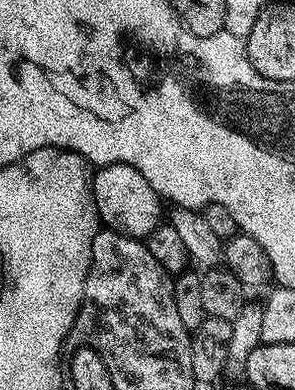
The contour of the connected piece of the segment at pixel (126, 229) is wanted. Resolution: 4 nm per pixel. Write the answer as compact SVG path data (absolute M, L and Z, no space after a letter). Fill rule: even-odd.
M107 165L99 168L90 182L90 194L94 196L94 209L99 222L126 237L144 239L157 225L163 224L164 202L156 191L152 191L152 183L148 183L136 167Z

